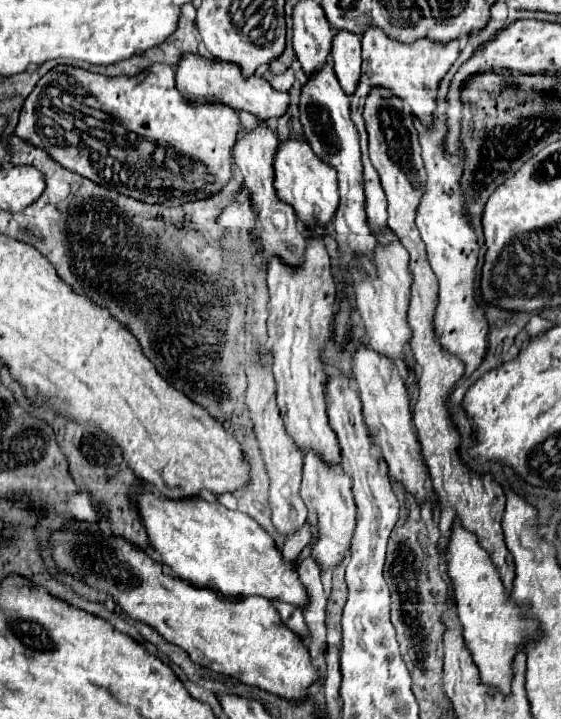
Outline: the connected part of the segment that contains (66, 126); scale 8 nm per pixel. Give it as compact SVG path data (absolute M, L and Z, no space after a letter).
M74 66L50 70L26 98L16 134L46 150L64 168L140 202L180 206L216 196L228 184L230 154L242 130L240 118L232 108L194 104L184 96L174 96L170 100L170 128L158 132L158 140L138 136L138 148L126 150L102 136L106 112L86 96L90 84L102 84L102 74L90 76L88 70Z

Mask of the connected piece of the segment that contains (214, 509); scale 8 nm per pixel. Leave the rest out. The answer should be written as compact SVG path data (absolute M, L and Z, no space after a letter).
M146 486L138 488L138 492L134 492L134 502L140 508L146 532L150 536L152 548L156 550L156 556L162 564L166 564L174 576L190 582L196 588L210 588L214 592L220 592L224 596L232 596L232 598L242 598L242 596L264 596L268 600L280 600L280 602L288 602L296 608L304 608L308 604L308 592L302 586L298 572L296 572L296 564L294 562L286 562L282 558L282 552L276 548L274 540L266 534L266 530L262 530L250 516L242 514L242 512L234 512L228 510L224 504L220 502L206 502L206 500L160 500L156 498L150 490L146 490Z

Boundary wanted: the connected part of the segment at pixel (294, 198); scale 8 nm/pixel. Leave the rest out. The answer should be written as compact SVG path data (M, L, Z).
M286 140L276 152L274 170L276 170L274 188L278 192L278 198L294 208L298 222L304 228L326 228L332 222L338 208L338 184L334 168L318 160L318 156L306 142Z

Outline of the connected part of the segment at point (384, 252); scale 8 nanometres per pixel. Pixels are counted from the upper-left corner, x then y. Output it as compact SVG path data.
M386 230L384 234L388 236L390 244L376 246L374 262L378 268L378 276L376 278L368 278L362 274L352 276L352 288L356 294L356 310L366 326L368 346L378 354L388 356L390 360L402 360L408 370L416 372L416 364L408 360L406 356L406 344L410 342L410 326L406 322L406 312L410 306L410 282L412 282L410 268L408 268L408 254L406 254L406 248L396 240L392 230Z

